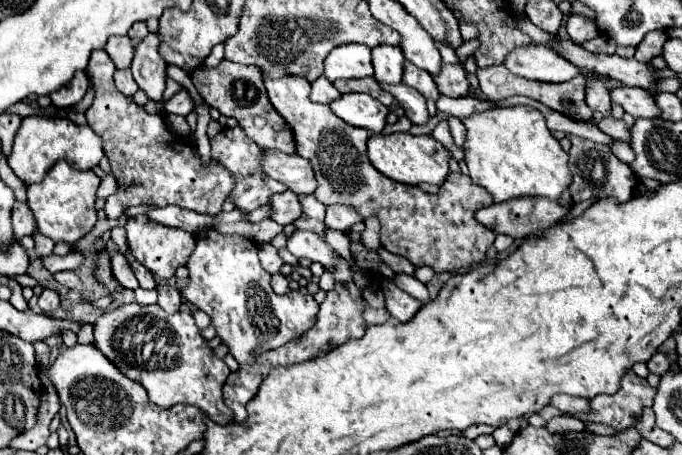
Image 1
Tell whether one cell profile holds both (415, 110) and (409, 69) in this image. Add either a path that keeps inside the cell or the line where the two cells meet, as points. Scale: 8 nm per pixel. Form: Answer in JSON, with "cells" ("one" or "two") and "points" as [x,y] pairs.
{"cells":"two","points":[[401,83],[407,84],[424,96],[429,117]]}

